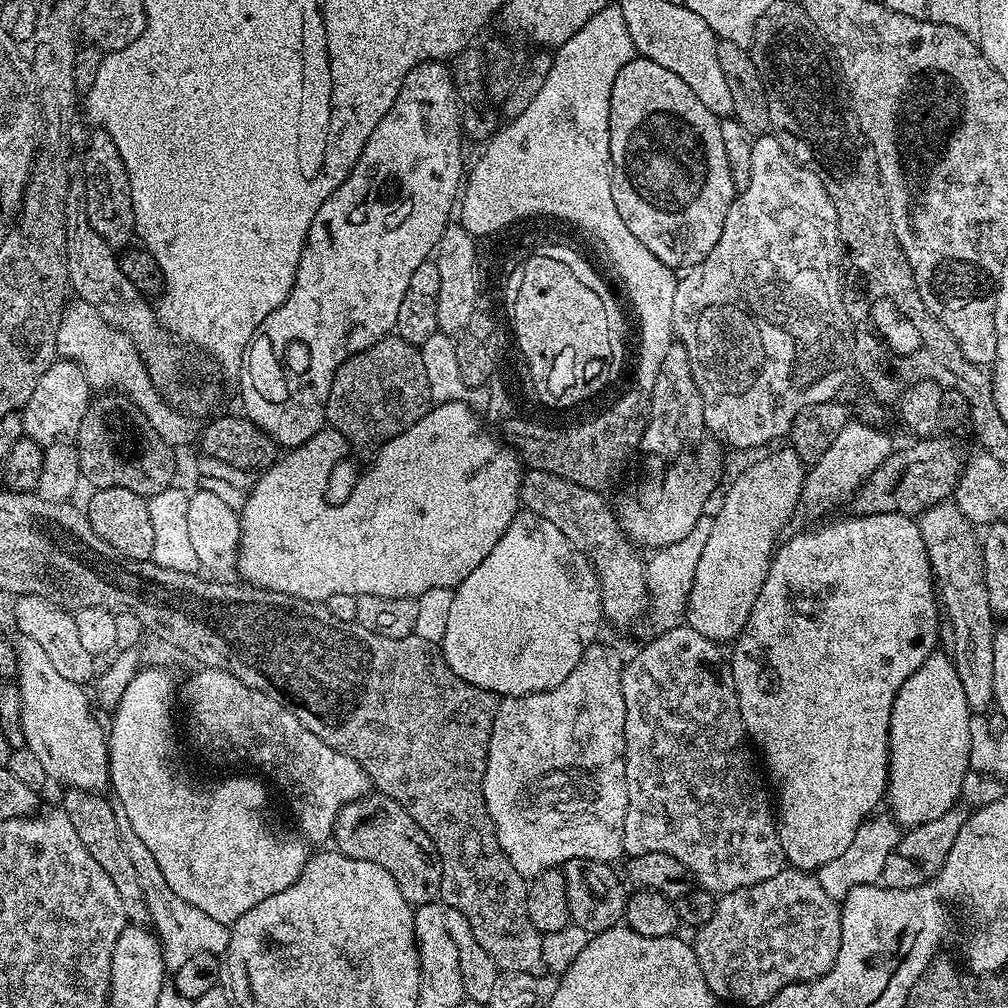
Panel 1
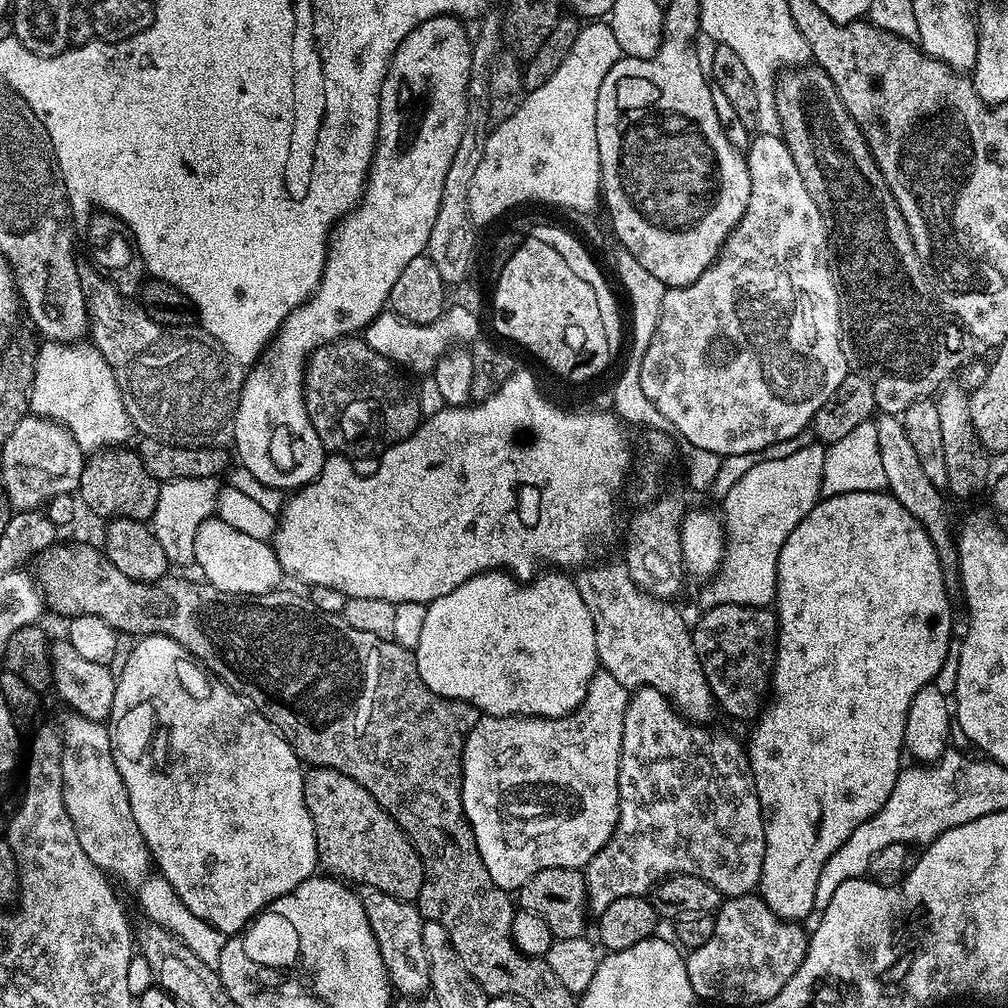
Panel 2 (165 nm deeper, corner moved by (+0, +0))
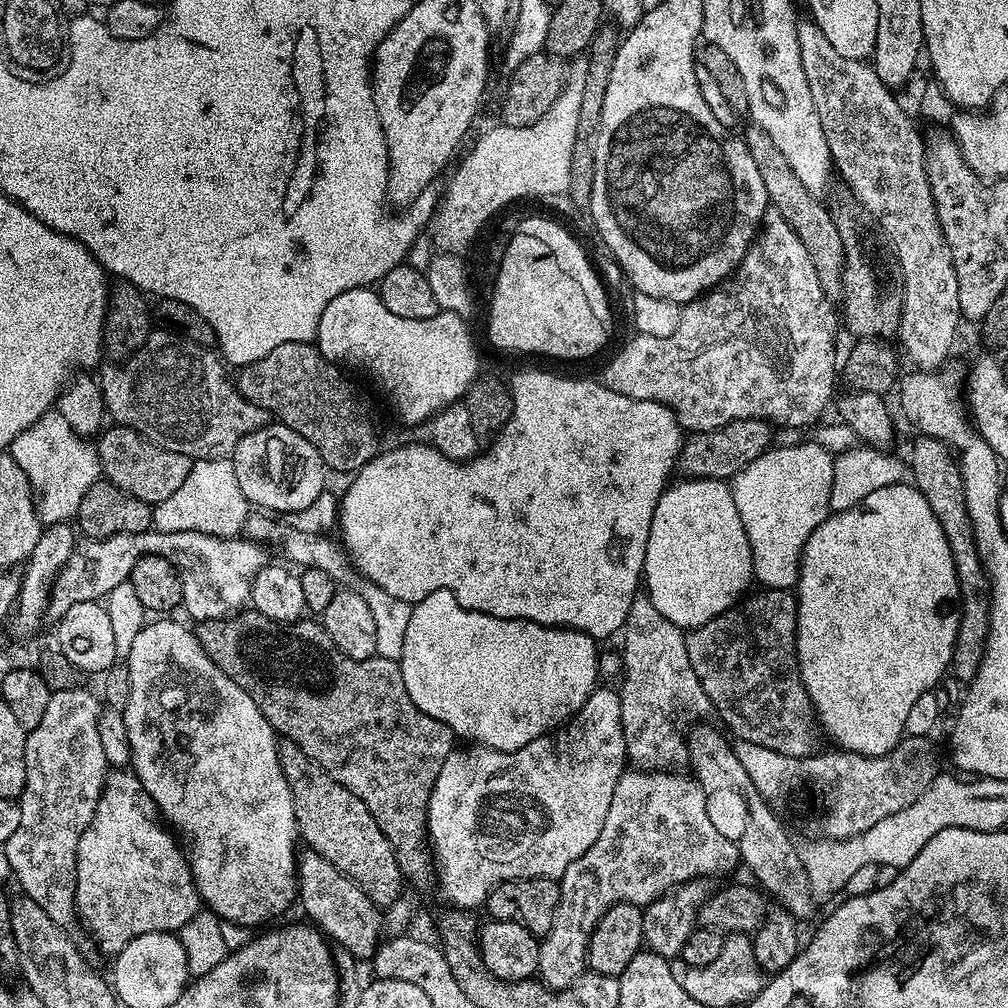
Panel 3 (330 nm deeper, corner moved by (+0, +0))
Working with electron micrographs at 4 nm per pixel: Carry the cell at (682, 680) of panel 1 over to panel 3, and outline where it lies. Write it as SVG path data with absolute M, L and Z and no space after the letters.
M626 770L620 776L618 786L614 786L614 799L610 802L610 810L606 813L606 823L602 826L602 834L598 834L598 838L594 841L594 846L590 846L590 850L586 850L586 854L582 854L582 858L578 858L574 862L570 862L570 866L566 866L564 875L559 877L559 898L558 907L554 912L554 919L547 935L541 939L539 946L539 970L537 975L541 983L545 987L553 991L565 991L569 989L573 983L587 969L587 956L589 938L598 922L602 918L602 914L610 907L620 904L638 905L641 908L647 907L654 901L664 896L666 892L670 892L673 888L688 884L692 880L705 878L710 880L712 876L720 876L732 871L736 864L740 862L740 851L736 844L730 842L728 838L724 838L722 834L715 829L714 824L710 822L708 813L706 813L705 792L701 786L691 776L676 776L680 774L665 774L663 771L645 772L643 770Z

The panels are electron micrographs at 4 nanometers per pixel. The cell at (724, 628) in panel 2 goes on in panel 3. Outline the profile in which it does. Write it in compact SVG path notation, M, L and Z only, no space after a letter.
M770 588L751 596L685 635L684 645L690 666L694 666L694 674L698 674L698 682L702 682L702 690L712 703L715 715L724 719L725 726L729 728L727 731L736 740L766 746L766 750L787 756L813 755L821 747L822 732L816 719L816 707L810 702L810 694L806 694L806 686L798 670L795 595L786 588Z

